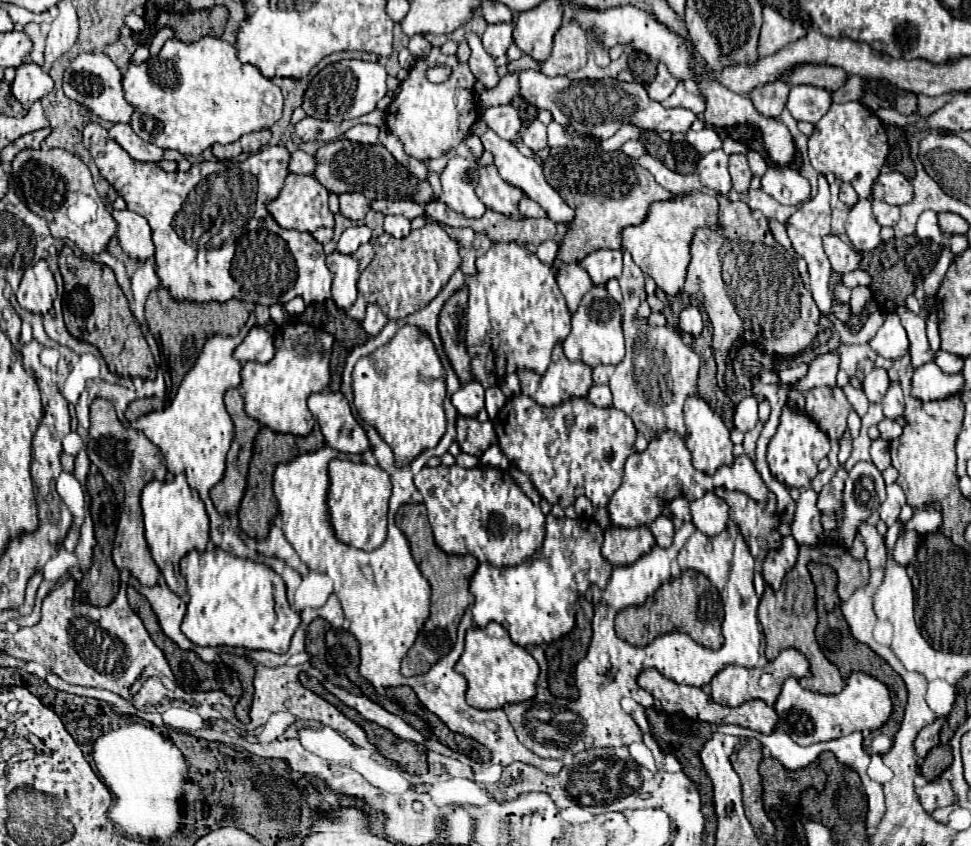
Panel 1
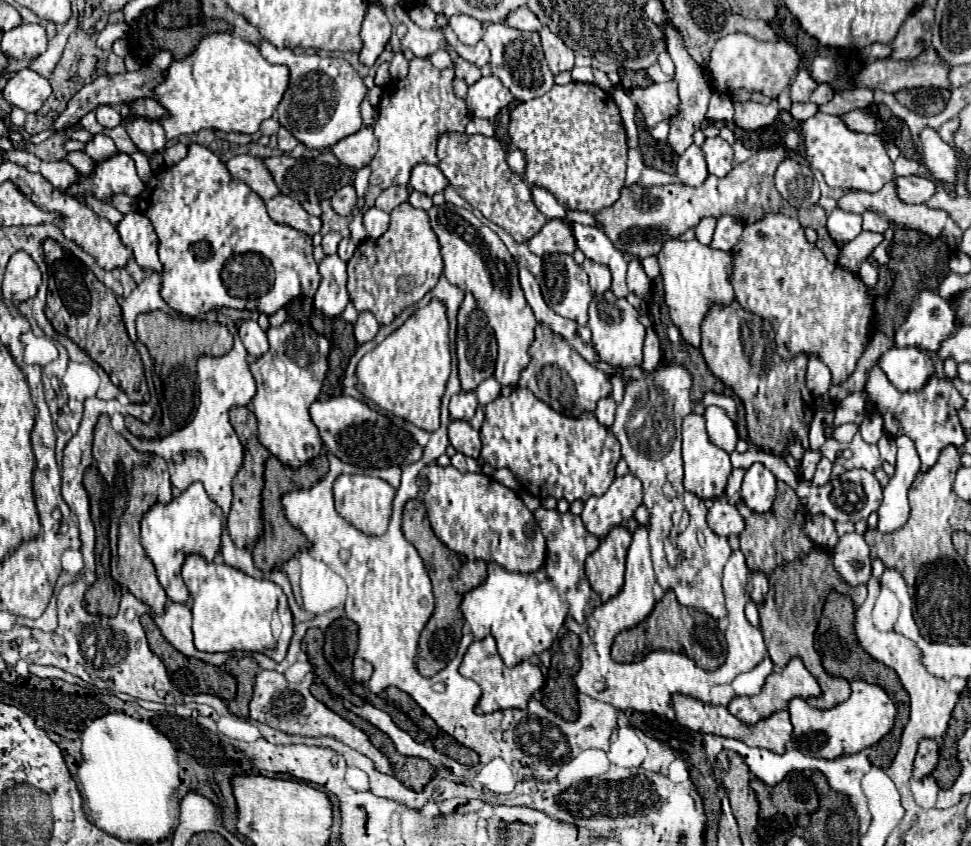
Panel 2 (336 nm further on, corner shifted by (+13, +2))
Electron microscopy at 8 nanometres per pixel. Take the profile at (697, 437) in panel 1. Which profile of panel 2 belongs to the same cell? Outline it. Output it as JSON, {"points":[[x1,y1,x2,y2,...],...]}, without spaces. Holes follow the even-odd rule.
{"points":[[690,412,682,422,682,460,684,460,684,488,688,492,696,494,702,500,718,498,724,492,726,480,732,472,730,456,708,438,704,416,694,412]]}

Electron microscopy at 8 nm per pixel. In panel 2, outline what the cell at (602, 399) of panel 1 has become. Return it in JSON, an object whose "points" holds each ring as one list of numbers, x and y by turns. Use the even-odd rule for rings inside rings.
{"points":[[606,396,598,402,598,408,596,408,596,418,600,424,604,426,610,426,614,422,614,410,616,410,616,402,612,400,612,396]]}

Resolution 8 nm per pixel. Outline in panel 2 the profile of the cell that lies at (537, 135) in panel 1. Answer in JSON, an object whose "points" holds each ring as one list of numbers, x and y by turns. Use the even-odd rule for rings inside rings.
{"points":[[498,22,488,26,482,40,492,52,492,60,490,60,492,74,502,80,502,84,512,92,516,100,526,102,526,100,540,98,554,86,554,76,548,70,548,64,544,60,538,32,520,32,516,28,506,26,504,22]]}

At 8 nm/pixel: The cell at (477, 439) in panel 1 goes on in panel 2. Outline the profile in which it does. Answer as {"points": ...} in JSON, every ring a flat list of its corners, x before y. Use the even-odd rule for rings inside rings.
{"points":[[452,420,448,428,450,444,454,446,456,452,470,456,470,458,480,458,480,434,464,420]]}

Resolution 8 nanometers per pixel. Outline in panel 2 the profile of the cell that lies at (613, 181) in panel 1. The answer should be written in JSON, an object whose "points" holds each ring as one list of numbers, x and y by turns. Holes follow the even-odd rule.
{"points":[[782,146,756,152,746,162,734,166,734,170,728,176,718,178,710,174,704,180,704,184,700,184,698,188,684,186,684,184,668,184,668,186,652,186,652,188,644,188,640,184,624,186,616,204,594,214,598,230,602,230,612,240,616,250,638,256,638,258,646,258,646,256,654,256,656,250,660,250,660,246,666,240,682,236,688,228,694,228,706,216,720,218,724,214,730,214,744,224,754,224,762,220,764,214,768,212,774,212,774,214,784,212,786,216,798,218,802,228,808,228,808,226,814,228,818,234,816,246,824,252,824,256,830,262,836,262,838,246,836,242,832,242,826,230,824,210,818,204,812,206,810,210,796,210,788,206,786,202,782,202,782,196,778,194,774,186,776,166,786,158,786,154,788,150]]}

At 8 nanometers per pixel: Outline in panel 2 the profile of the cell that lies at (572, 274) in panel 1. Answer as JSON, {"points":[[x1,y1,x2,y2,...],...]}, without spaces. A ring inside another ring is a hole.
{"points":[[570,254,544,256,544,300,562,318,584,326,588,322,588,304,592,292,588,276]]}

